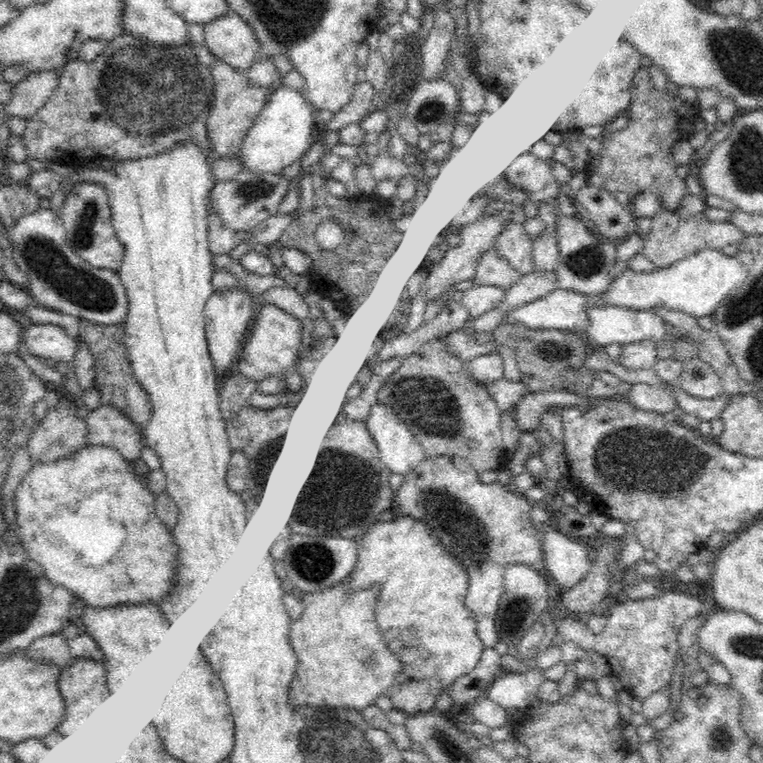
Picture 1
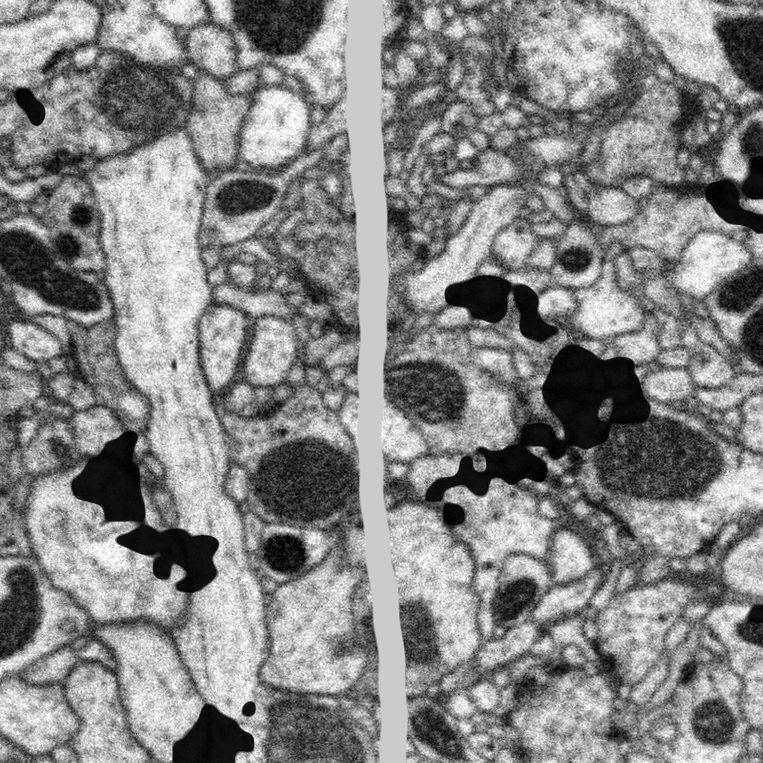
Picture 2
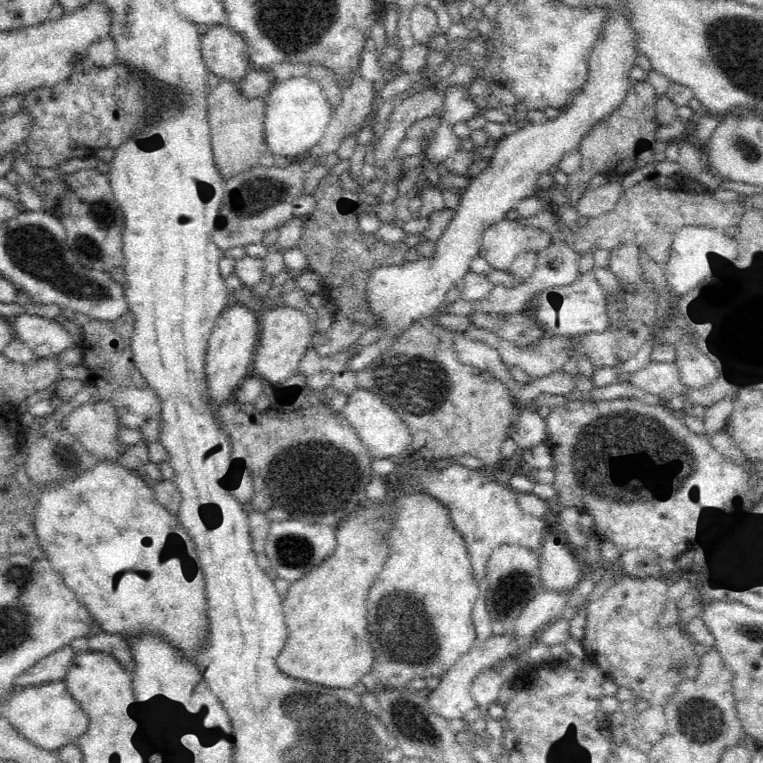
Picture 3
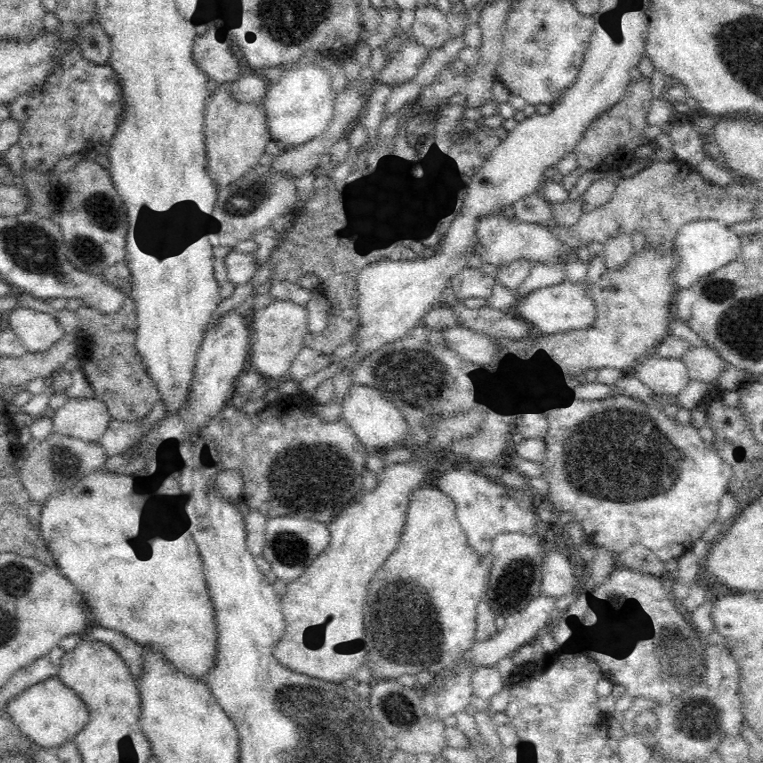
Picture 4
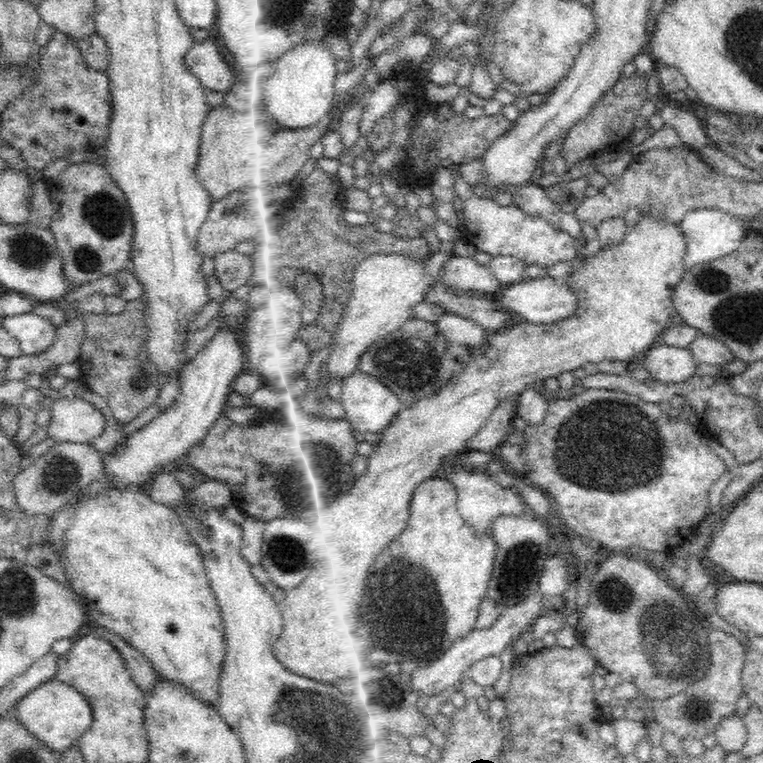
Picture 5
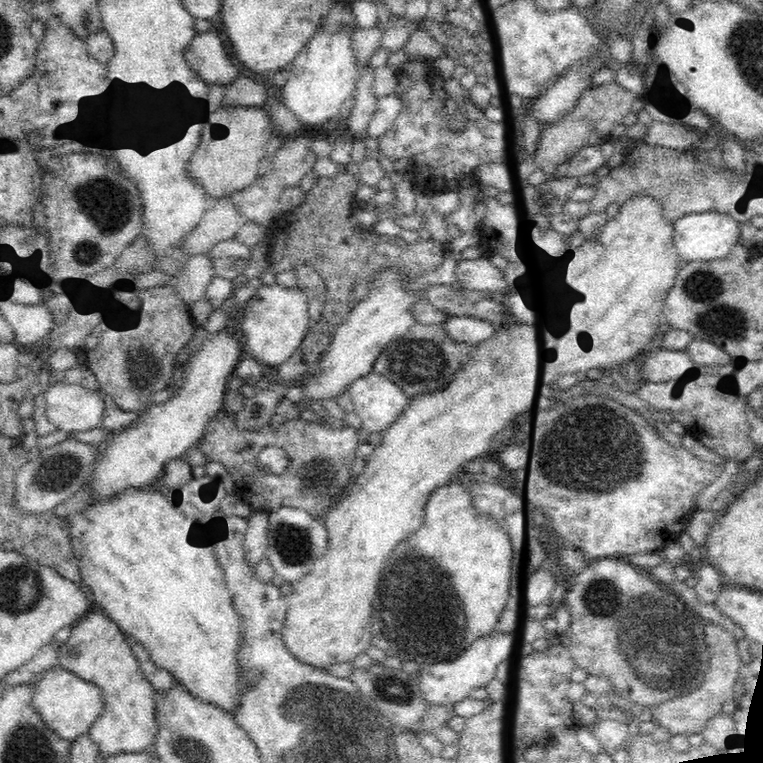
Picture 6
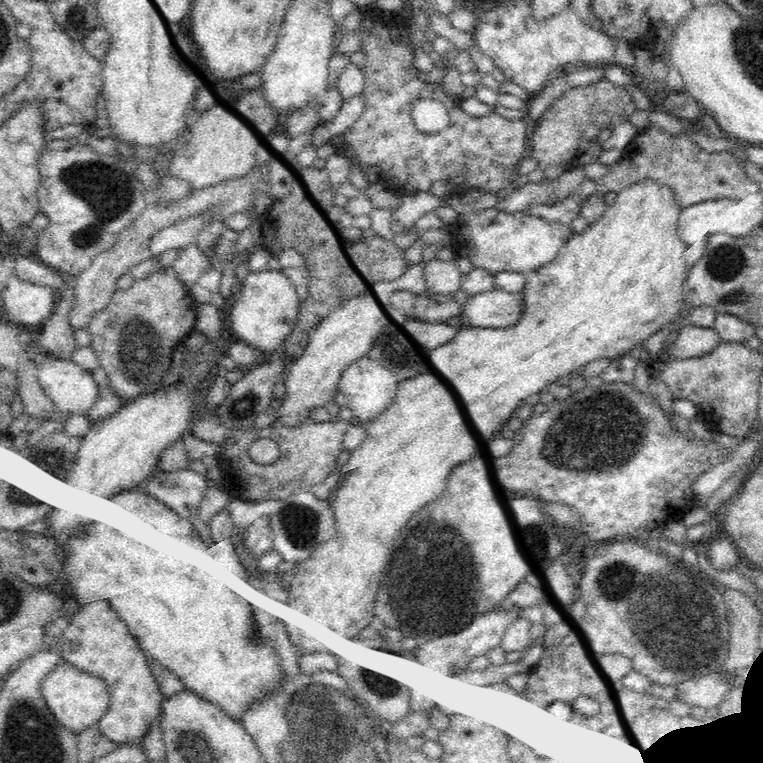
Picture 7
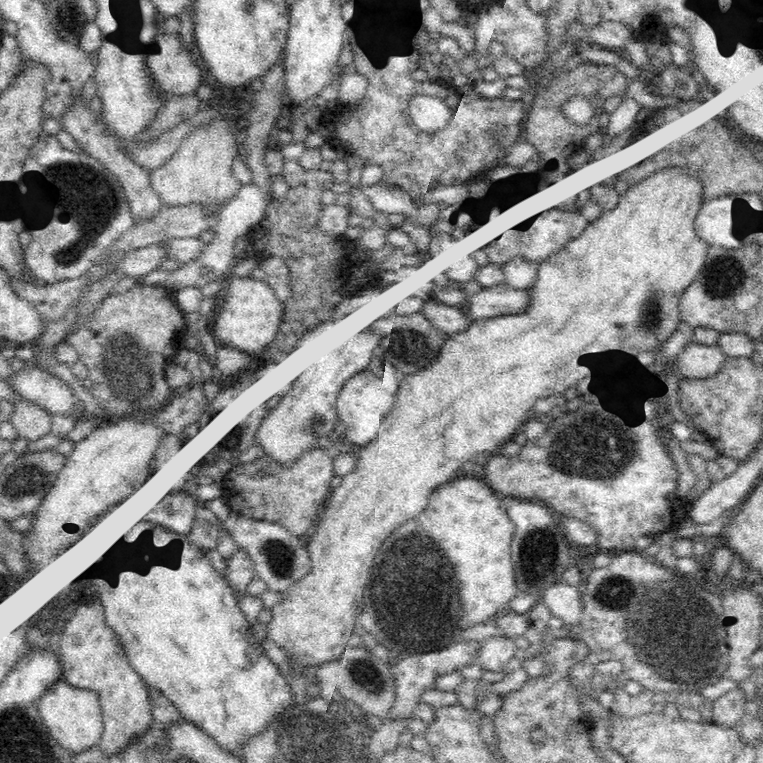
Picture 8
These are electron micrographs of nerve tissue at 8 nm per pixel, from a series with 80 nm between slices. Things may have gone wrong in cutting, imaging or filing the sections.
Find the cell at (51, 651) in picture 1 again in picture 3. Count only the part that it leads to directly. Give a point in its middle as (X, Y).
(55, 667)

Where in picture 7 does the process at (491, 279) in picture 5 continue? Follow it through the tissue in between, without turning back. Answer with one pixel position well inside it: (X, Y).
(442, 277)

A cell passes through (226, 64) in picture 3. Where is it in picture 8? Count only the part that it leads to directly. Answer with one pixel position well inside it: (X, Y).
(173, 66)

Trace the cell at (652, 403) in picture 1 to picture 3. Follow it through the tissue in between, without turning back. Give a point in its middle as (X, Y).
(664, 381)

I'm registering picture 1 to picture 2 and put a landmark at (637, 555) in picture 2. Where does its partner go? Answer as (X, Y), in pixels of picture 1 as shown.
(630, 561)

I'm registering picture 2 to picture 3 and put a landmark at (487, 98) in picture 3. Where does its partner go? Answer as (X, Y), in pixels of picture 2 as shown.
(501, 97)

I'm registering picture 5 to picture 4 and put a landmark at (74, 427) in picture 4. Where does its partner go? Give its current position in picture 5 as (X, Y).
(75, 434)

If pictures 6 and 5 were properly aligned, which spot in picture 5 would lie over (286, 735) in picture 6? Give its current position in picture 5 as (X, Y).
(276, 743)

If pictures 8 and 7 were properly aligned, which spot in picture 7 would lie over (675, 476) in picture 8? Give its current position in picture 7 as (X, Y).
(670, 454)

